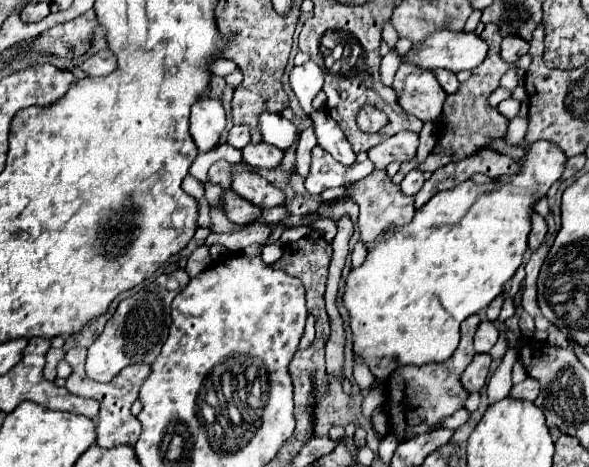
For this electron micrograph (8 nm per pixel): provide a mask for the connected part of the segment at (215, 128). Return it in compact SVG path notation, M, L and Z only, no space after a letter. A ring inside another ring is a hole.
M200 97L190 111L190 135L200 153L212 151L224 131L224 107L218 97Z

